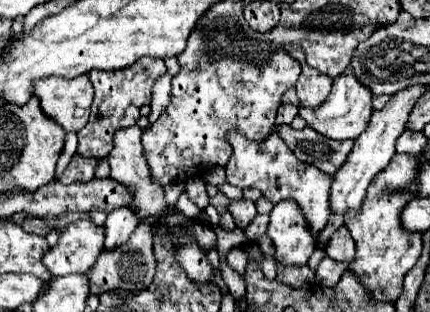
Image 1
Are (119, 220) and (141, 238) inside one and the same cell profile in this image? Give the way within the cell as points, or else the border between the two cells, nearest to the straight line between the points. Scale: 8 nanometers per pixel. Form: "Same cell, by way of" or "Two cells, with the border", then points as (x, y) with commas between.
Two cells, with the border (104, 248), (111, 249), (128, 242), (138, 225)

